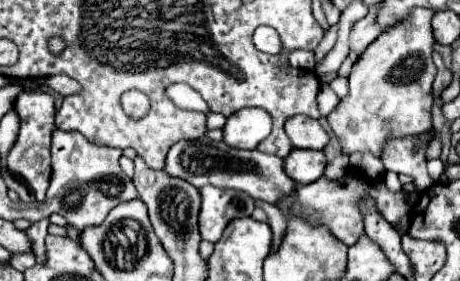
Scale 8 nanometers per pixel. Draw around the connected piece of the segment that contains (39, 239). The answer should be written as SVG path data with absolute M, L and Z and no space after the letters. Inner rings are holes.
M40 220L40 222L34 222L26 232L30 244L32 244L32 250L36 254L36 260L38 262L44 262L46 260L46 248L44 248L44 238L46 238L46 228L48 228L48 220Z

